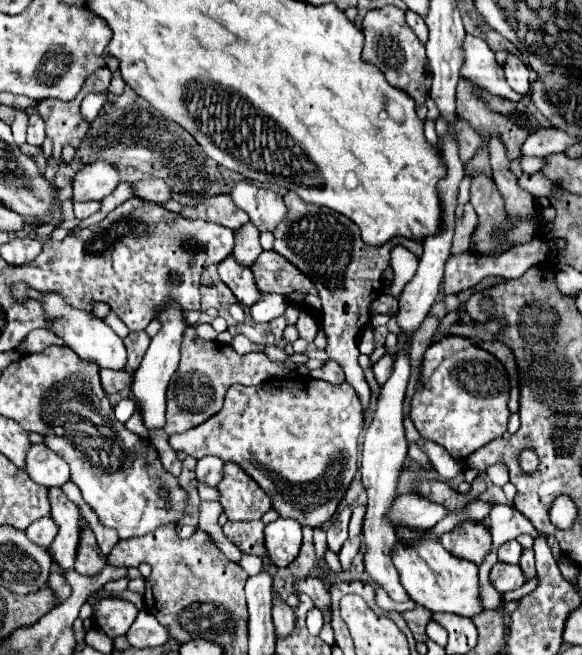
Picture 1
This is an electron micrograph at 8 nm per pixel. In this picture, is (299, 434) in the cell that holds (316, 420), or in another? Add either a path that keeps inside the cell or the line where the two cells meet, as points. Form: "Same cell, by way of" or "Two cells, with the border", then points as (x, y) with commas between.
Same cell, by way of (307, 428)

